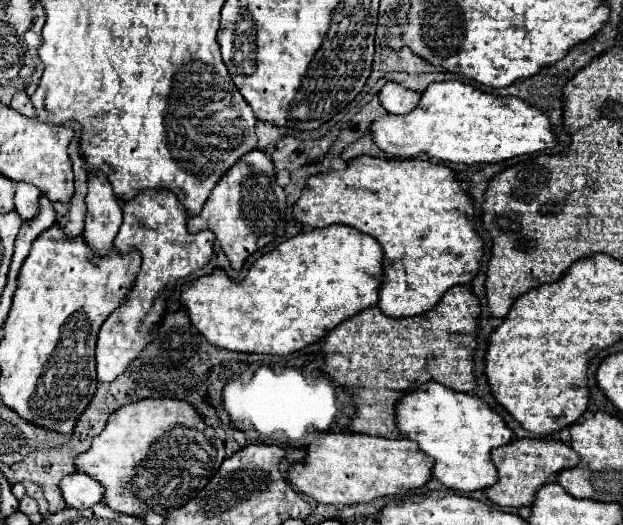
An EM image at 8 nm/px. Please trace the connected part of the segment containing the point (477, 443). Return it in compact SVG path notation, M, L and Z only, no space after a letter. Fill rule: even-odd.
M428 382L422 388L404 394L396 402L396 426L402 438L416 442L426 456L434 460L432 478L450 490L472 492L492 486L498 478L490 460L490 450L512 440L504 420L480 398L464 392L454 392L438 382Z

